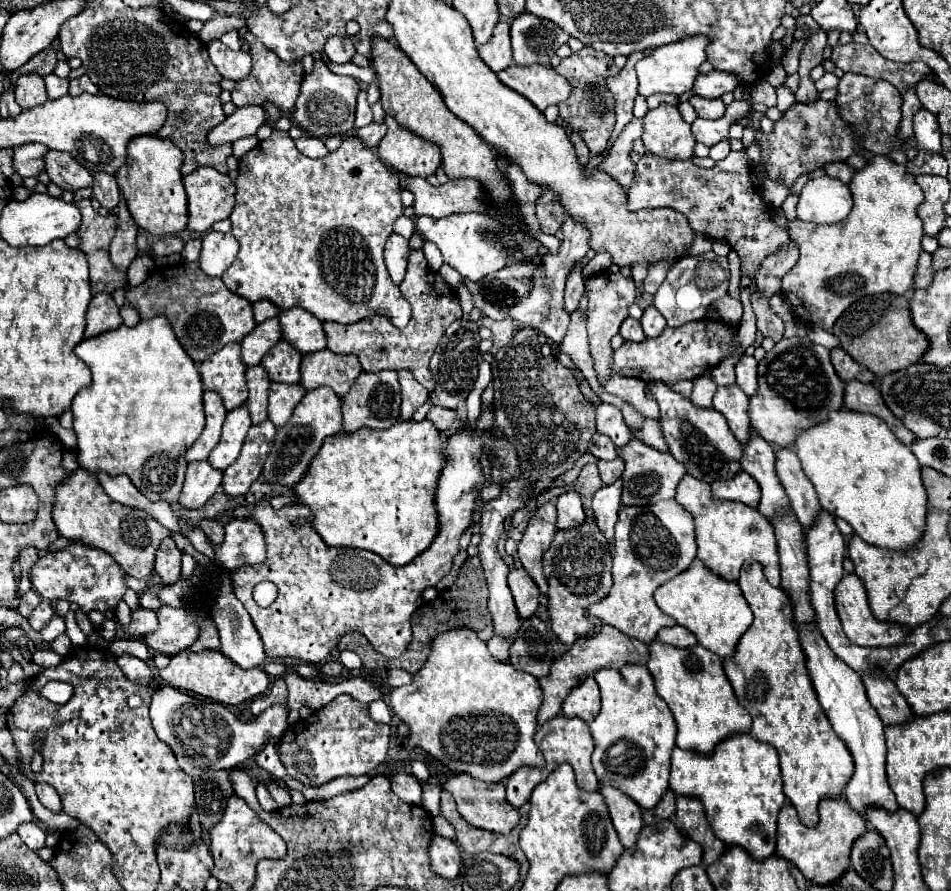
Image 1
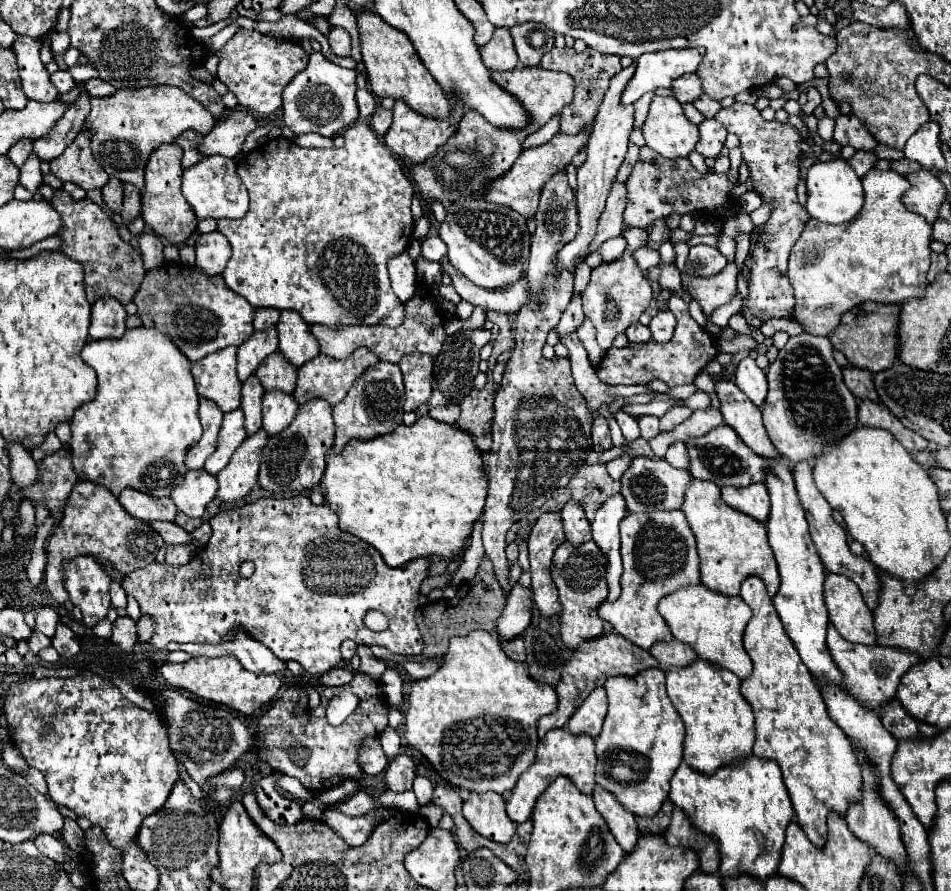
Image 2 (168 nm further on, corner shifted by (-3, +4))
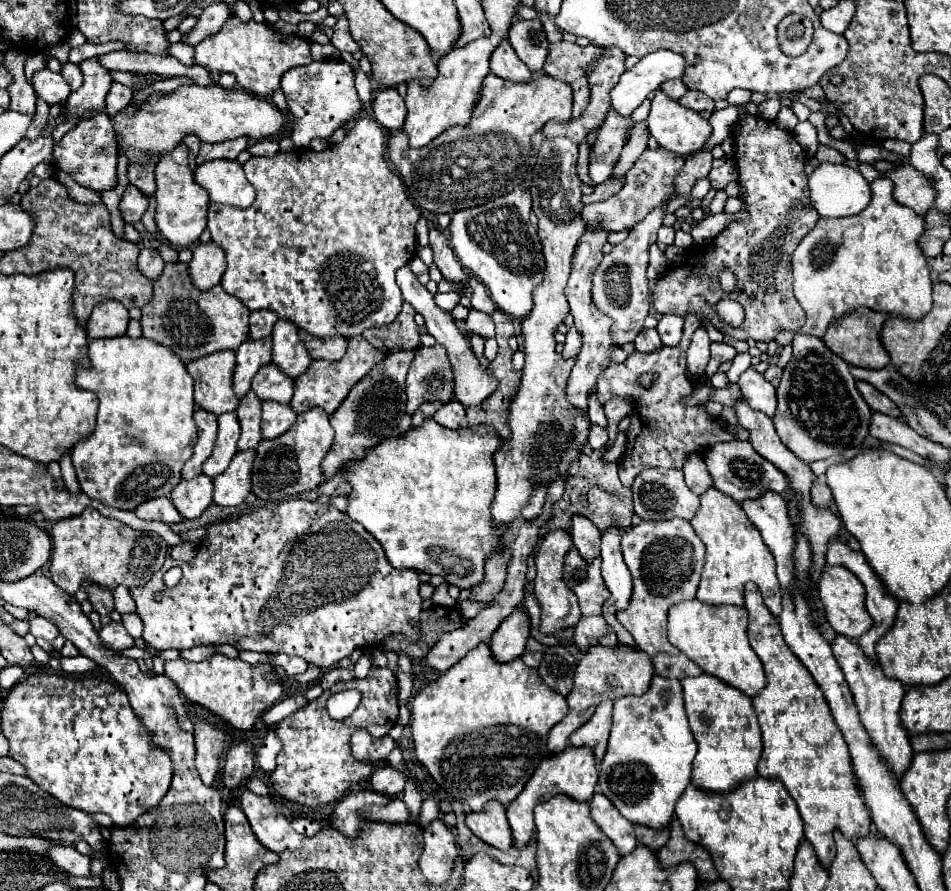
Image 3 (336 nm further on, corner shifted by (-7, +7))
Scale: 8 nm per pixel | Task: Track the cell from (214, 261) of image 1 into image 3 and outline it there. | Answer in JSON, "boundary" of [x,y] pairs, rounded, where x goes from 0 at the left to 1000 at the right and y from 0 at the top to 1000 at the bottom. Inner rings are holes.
{"boundary":[[[221,269],[217,274],[208,274],[202,281],[202,292],[200,292],[200,310],[202,316],[210,325],[221,325],[223,321],[231,319],[236,305],[238,305],[238,287],[233,278]]]}

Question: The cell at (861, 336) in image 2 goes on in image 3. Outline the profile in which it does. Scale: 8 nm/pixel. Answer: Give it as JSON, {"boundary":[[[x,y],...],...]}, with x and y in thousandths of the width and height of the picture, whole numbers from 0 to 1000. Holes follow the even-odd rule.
{"boundary":[[[900,346],[900,348],[892,350],[890,355],[885,355],[883,359],[879,359],[879,364],[875,364],[871,368],[871,373],[866,375],[864,382],[877,397],[885,400],[892,409],[925,415],[930,411],[934,411],[934,406],[936,406],[936,400],[925,384],[925,373],[927,373],[932,357],[934,357],[932,350],[919,350],[915,346]]]}

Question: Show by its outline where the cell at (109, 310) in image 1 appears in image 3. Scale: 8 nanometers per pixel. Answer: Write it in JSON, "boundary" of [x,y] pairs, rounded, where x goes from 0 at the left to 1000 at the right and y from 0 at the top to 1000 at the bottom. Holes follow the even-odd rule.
{"boundary":[[[109,337],[101,341],[97,348],[90,373],[93,379],[120,379],[120,377],[130,377],[132,366],[135,366],[135,346],[130,346],[124,337]]]}

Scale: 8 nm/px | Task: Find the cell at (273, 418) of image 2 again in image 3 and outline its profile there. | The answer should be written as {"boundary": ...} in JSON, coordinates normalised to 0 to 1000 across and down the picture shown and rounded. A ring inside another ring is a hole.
{"boundary":[[[286,449],[275,451],[275,489],[286,494],[299,487],[311,474],[311,462],[301,453],[290,453]]]}

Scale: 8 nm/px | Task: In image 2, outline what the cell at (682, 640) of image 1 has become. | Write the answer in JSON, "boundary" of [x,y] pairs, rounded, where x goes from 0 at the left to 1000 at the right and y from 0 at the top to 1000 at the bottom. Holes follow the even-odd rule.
{"boundary":[[[707,719],[707,722],[690,722],[683,728],[683,735],[694,744],[696,753],[702,753],[707,749],[723,749],[732,742],[732,733],[726,731],[726,726],[721,726],[721,722],[715,719]]]}

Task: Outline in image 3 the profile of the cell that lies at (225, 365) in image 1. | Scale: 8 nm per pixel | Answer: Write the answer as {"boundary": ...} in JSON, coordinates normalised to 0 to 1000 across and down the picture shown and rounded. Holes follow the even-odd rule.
{"boundary":[[[233,393],[196,409],[198,420],[204,424],[204,449],[210,458],[219,458],[227,467],[246,462],[252,453],[244,440],[244,422],[248,411],[248,397]]]}

